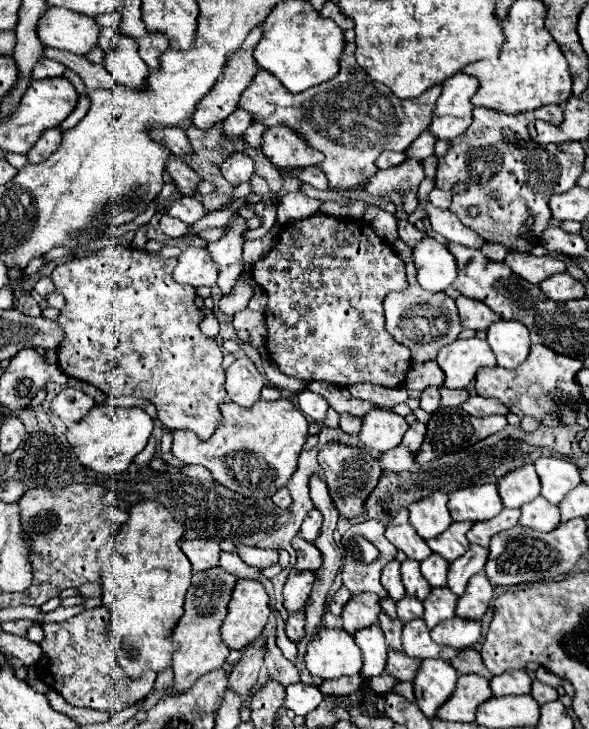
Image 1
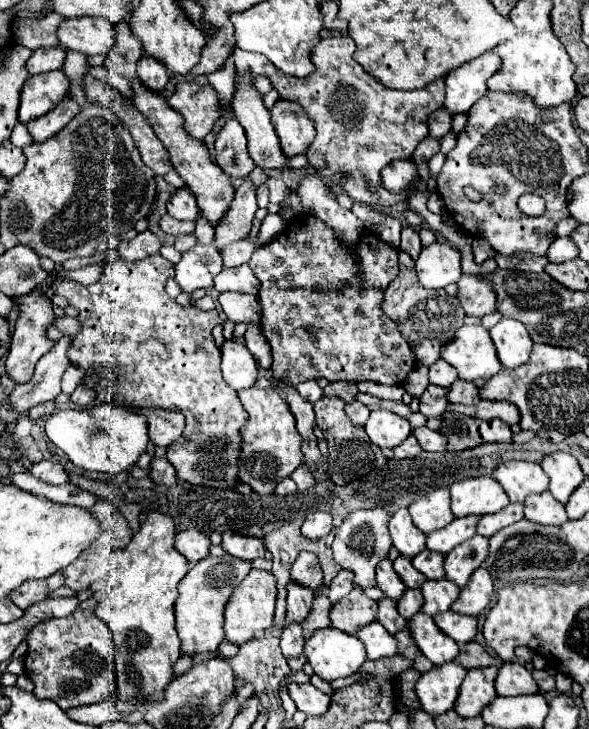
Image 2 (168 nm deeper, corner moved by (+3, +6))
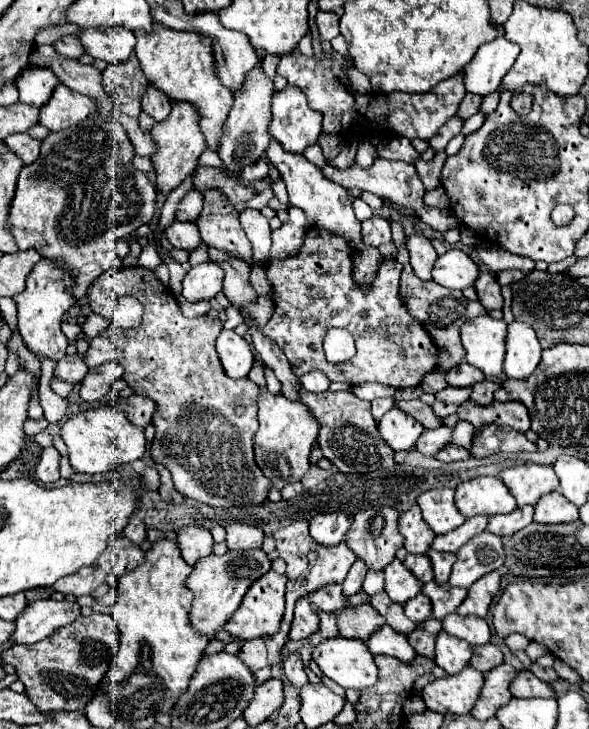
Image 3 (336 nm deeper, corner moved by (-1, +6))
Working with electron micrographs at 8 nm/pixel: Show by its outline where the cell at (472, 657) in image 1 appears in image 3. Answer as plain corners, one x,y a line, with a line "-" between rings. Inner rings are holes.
485,644
481,648
473,648
473,658
471,658
469,666
473,666
475,670
487,674
495,666
499,666
501,662
503,662
501,650
495,644

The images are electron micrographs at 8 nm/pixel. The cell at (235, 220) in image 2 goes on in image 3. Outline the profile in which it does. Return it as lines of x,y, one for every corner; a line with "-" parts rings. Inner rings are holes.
261,158
261,160
253,162
249,168
243,168
241,178
243,180
261,180
267,176
267,172
269,172
269,164
265,158

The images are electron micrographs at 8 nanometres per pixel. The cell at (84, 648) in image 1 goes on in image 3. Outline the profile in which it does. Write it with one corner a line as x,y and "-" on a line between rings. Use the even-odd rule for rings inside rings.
109,614
81,616
73,624
57,628
53,636
37,644
13,644
1,652
1,664
11,664
19,680
25,684
25,694
43,712
83,710
93,698
97,684
103,680
109,664
119,648
119,626

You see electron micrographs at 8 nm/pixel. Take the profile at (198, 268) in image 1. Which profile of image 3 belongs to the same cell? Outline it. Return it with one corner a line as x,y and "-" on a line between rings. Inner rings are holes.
205,262
199,266
193,266
183,280
183,298
189,302
201,302
211,300
221,290
223,284
223,272
217,268
217,264

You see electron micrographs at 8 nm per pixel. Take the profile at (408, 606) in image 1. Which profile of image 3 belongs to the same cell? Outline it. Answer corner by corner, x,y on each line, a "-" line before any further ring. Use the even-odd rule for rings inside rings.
417,594
415,598
411,598
411,600
405,604
405,614
407,614
413,622
417,622
417,624
425,622
425,620
431,616
431,604
429,604
427,596
425,596
425,594

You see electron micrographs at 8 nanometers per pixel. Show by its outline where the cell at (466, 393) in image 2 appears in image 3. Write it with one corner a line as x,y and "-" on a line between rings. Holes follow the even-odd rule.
483,380
479,384
473,384
471,400
475,400
477,404
491,404
493,402
493,394
499,388
501,388
501,382
493,382
493,380

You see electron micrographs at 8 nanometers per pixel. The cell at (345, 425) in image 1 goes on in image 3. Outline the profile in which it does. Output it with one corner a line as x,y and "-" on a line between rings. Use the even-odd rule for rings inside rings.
377,398
377,400
371,402
371,412
373,412
373,416
379,420
379,418
381,418
385,412
389,412
393,406
395,406
395,400
393,400
393,398

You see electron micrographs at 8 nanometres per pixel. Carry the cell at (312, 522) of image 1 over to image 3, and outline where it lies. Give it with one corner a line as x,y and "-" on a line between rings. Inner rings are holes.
325,512
309,520
309,532
313,540
323,546
335,546
343,542
349,528
351,528
351,518
343,512

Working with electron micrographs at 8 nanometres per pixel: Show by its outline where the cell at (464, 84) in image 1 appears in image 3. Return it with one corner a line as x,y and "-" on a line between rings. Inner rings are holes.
499,36
483,44
473,60
463,68
467,92
487,96
501,86
505,72
513,66
519,54
519,46
509,42
505,36

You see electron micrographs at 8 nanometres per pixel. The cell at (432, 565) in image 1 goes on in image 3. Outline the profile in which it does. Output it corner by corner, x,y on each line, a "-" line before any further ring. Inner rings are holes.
429,550
427,556
431,558
431,566
433,566
433,572
435,572
435,582
443,584
449,580
449,574
451,574
451,568
455,564
455,554
443,554
443,552
435,552
435,550

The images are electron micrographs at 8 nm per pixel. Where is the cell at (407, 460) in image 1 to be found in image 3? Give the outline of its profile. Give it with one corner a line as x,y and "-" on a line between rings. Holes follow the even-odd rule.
441,426
441,428
435,428
435,430
425,430
421,440
417,442
417,450
421,454
429,454
429,456
435,456
441,448
445,448
447,444
453,442
453,428
449,426

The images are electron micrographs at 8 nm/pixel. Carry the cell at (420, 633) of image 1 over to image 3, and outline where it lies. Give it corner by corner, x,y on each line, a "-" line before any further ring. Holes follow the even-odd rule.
441,632
437,636
437,648
435,648
435,662
441,666
447,674
461,672
473,656
471,644
465,644
465,640
457,640
455,636
449,636
447,632

